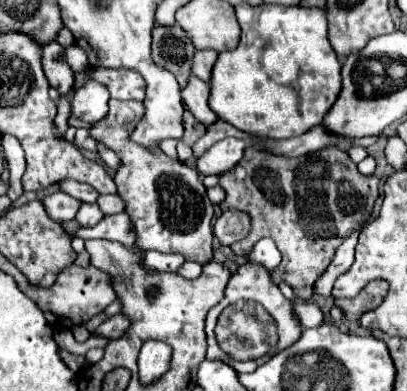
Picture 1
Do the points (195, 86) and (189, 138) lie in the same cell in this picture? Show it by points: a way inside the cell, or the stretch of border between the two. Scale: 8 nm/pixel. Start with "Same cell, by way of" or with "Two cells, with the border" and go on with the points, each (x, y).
Two cells, with the border (185, 111), (191, 112), (192, 116), (194, 116), (194, 118), (198, 120), (198, 122), (202, 122), (202, 124), (205, 124), (207, 127)

